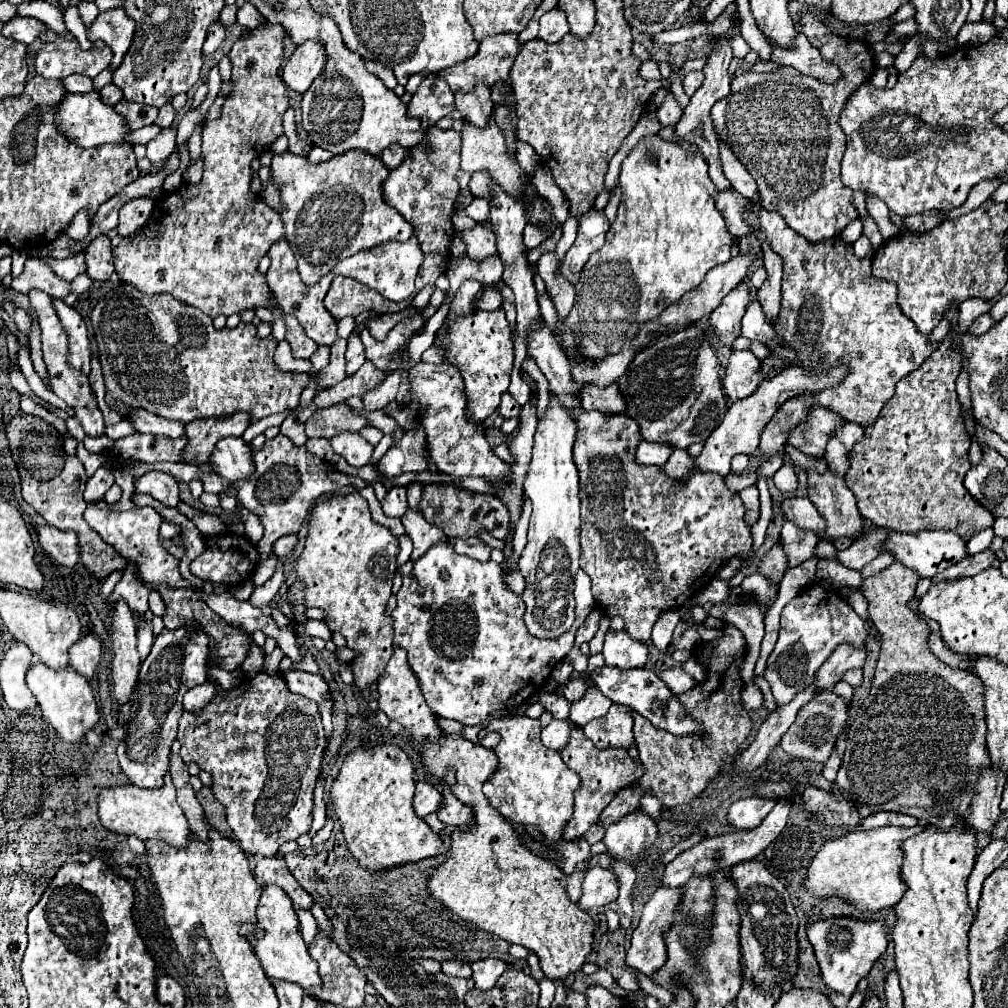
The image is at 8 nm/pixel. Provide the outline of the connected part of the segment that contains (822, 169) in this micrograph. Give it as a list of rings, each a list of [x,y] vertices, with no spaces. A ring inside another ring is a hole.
[[[811,13],[801,15],[801,25],[809,43],[835,63],[843,77],[827,87],[791,67],[781,67],[765,77],[763,73],[743,73],[731,81],[731,93],[713,105],[711,117],[715,131],[757,181],[763,207],[777,211],[809,243],[819,243],[839,235],[849,221],[859,217],[851,205],[853,191],[841,183],[845,135],[839,131],[837,119],[851,91],[869,81],[875,65],[865,41],[833,37]]]

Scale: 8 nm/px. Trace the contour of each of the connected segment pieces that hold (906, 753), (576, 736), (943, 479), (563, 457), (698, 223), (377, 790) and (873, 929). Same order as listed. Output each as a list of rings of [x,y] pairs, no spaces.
[[[893,563],[887,569],[883,569],[879,575],[867,577],[863,579],[863,595],[869,601],[869,617],[875,623],[877,631],[883,635],[883,645],[881,645],[881,653],[879,653],[879,661],[877,661],[877,669],[875,669],[875,681],[871,683],[871,691],[867,695],[867,699],[859,705],[857,717],[851,719],[849,729],[847,729],[847,749],[843,755],[843,763],[841,769],[837,773],[835,783],[849,793],[849,799],[855,803],[855,807],[859,807],[859,813],[863,817],[869,817],[873,813],[881,813],[881,811],[897,811],[897,813],[905,813],[911,815],[915,819],[919,819],[921,823],[935,823],[943,829],[953,825],[953,819],[961,815],[961,819],[967,819],[969,815],[969,803],[975,795],[975,779],[979,779],[979,771],[983,771],[983,763],[987,763],[989,753],[985,749],[985,711],[983,711],[983,685],[981,679],[977,675],[967,675],[967,671],[951,671],[945,663],[941,663],[927,647],[927,635],[929,635],[929,627],[925,623],[923,617],[917,617],[911,609],[909,609],[909,599],[913,599],[913,593],[919,581],[919,575],[915,575],[915,571],[909,571],[909,567],[903,567],[901,563]]]
[[[575,727],[571,731],[571,737],[567,741],[567,745],[559,751],[561,759],[565,761],[565,765],[569,769],[573,769],[579,779],[579,791],[575,791],[575,809],[571,819],[567,821],[567,827],[563,829],[563,839],[565,841],[573,841],[573,839],[581,839],[587,829],[595,823],[595,819],[599,819],[601,811],[611,803],[611,799],[625,787],[635,785],[641,777],[643,777],[643,765],[629,757],[629,753],[625,749],[597,749],[585,735],[581,727]]]
[[[948,334],[941,347],[931,353],[919,369],[907,373],[897,381],[895,395],[883,405],[879,419],[863,427],[865,437],[849,451],[851,467],[845,473],[845,483],[857,499],[861,517],[875,527],[885,527],[901,533],[920,530],[953,531],[963,541],[969,541],[975,533],[993,527],[993,515],[985,507],[981,507],[963,485],[965,473],[971,469],[967,455],[971,439],[965,433],[961,403],[955,391],[955,379],[961,371],[961,361],[963,355],[957,335]]]
[[[551,393],[549,409],[537,423],[533,459],[529,463],[523,491],[533,503],[527,547],[519,559],[519,571],[525,577],[523,601],[527,605],[525,623],[531,635],[555,639],[571,629],[575,619],[573,573],[579,569],[579,475],[573,463],[575,415]]]
[[[649,135],[649,137],[643,137],[635,149],[623,159],[623,165],[621,165],[621,177],[619,177],[619,185],[621,185],[621,201],[619,201],[619,209],[617,209],[617,217],[615,217],[615,223],[611,225],[611,229],[607,231],[607,237],[605,237],[605,245],[595,251],[595,255],[589,257],[587,265],[583,267],[583,273],[581,273],[581,281],[579,285],[575,285],[575,291],[577,291],[577,303],[575,307],[571,309],[571,315],[567,317],[567,323],[571,323],[571,327],[575,329],[577,333],[577,339],[581,343],[581,351],[583,355],[593,355],[593,357],[603,357],[603,355],[609,355],[609,353],[619,353],[623,343],[627,339],[631,339],[631,335],[637,335],[639,327],[647,321],[647,319],[653,319],[655,315],[661,315],[663,309],[667,305],[671,305],[673,301],[679,301],[681,295],[685,295],[689,289],[695,289],[707,275],[707,271],[711,271],[715,265],[721,265],[721,263],[727,263],[731,259],[731,245],[733,245],[733,237],[725,225],[725,217],[723,213],[717,209],[715,205],[715,193],[717,193],[717,187],[711,183],[709,175],[707,175],[707,161],[703,159],[701,153],[689,153],[685,151],[681,145],[677,143],[667,143],[663,141],[659,135]]]
[[[377,745],[355,749],[345,757],[341,773],[331,787],[331,797],[343,827],[347,849],[359,861],[359,867],[377,875],[445,853],[439,835],[413,813],[413,791],[413,763],[403,749],[395,745]]]
[[[833,917],[833,919],[817,921],[809,925],[807,937],[813,945],[823,983],[835,993],[841,993],[845,997],[851,997],[855,993],[857,983],[869,973],[871,965],[887,949],[887,929],[879,921],[865,923],[865,921],[855,921],[849,917]]]

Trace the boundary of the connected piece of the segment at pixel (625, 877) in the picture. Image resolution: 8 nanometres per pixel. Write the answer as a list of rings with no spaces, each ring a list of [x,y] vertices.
[[[611,855],[611,869],[615,871],[615,875],[619,879],[619,899],[617,899],[619,911],[625,915],[631,915],[633,913],[631,895],[633,895],[633,887],[635,887],[635,879],[637,879],[635,869],[627,861],[619,861],[613,855]]]

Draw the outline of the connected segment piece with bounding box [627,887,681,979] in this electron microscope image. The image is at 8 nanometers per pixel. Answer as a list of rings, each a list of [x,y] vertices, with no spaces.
[[[659,887],[653,893],[653,897],[645,903],[641,923],[639,923],[639,927],[633,933],[631,947],[627,951],[627,965],[633,967],[633,969],[637,969],[637,971],[641,971],[641,973],[645,973],[649,979],[653,979],[651,975],[665,965],[663,961],[667,961],[667,947],[665,947],[663,935],[669,929],[669,925],[673,923],[673,911],[675,911],[675,907],[679,903],[679,893],[681,893],[681,889]]]

